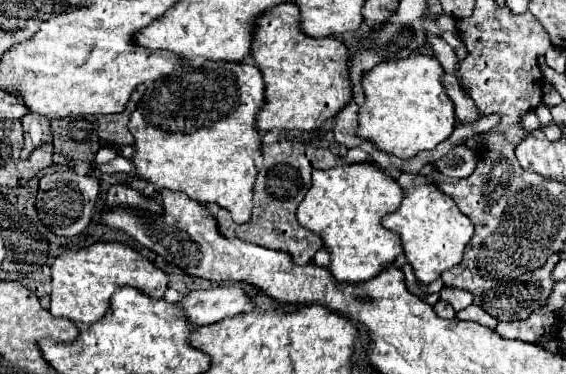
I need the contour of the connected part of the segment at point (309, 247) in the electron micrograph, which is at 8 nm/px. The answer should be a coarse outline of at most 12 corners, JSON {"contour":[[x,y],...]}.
{"contour":[[281,140],[263,146],[253,218],[223,236],[277,248],[307,264],[321,236],[297,222],[313,170],[337,166],[331,150]]}

